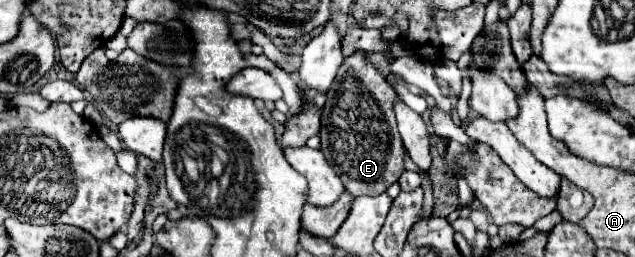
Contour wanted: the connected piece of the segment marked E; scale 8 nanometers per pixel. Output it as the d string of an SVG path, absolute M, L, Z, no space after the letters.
M356 52L344 58L322 110L322 152L344 188L354 196L378 196L398 182L404 168L404 144L396 128L394 104L400 102L396 90L380 76L366 58Z

